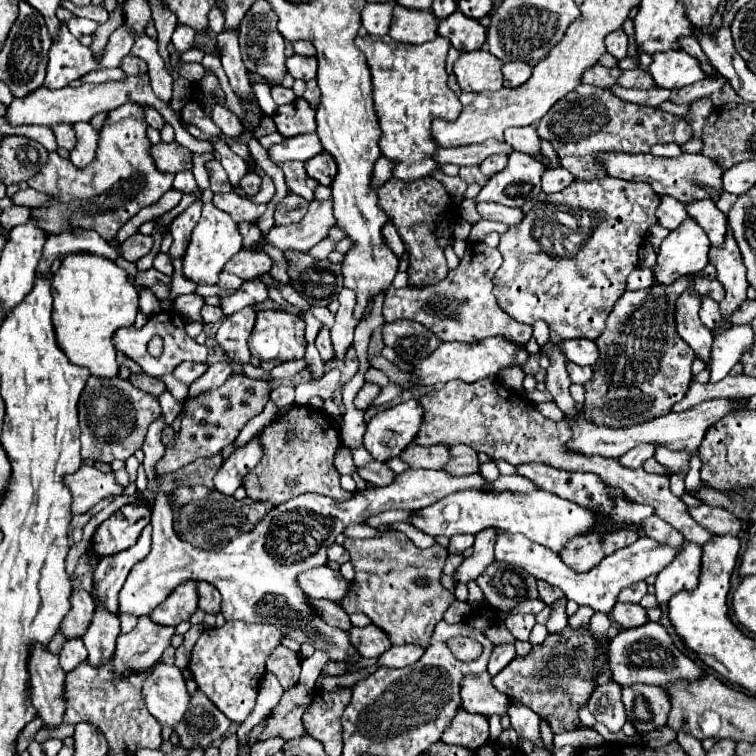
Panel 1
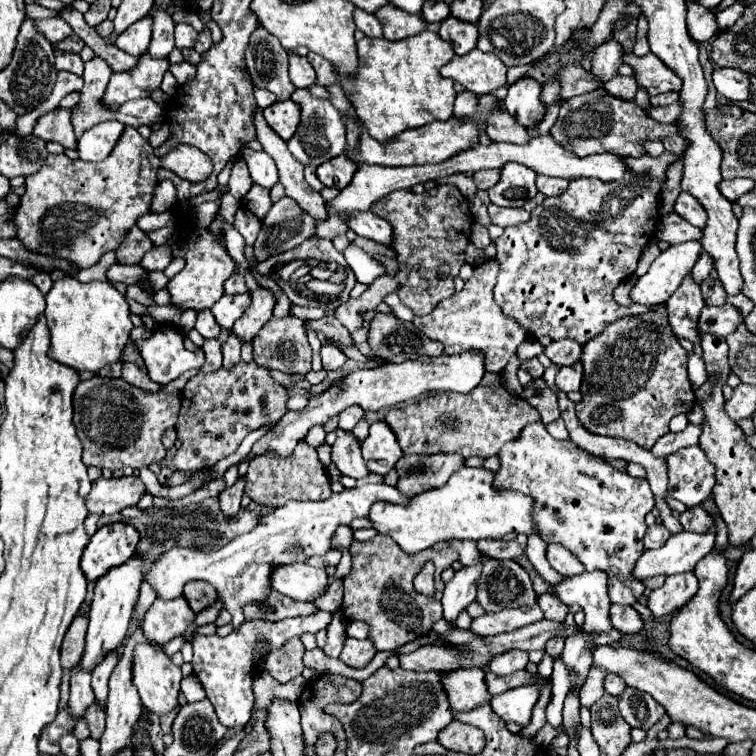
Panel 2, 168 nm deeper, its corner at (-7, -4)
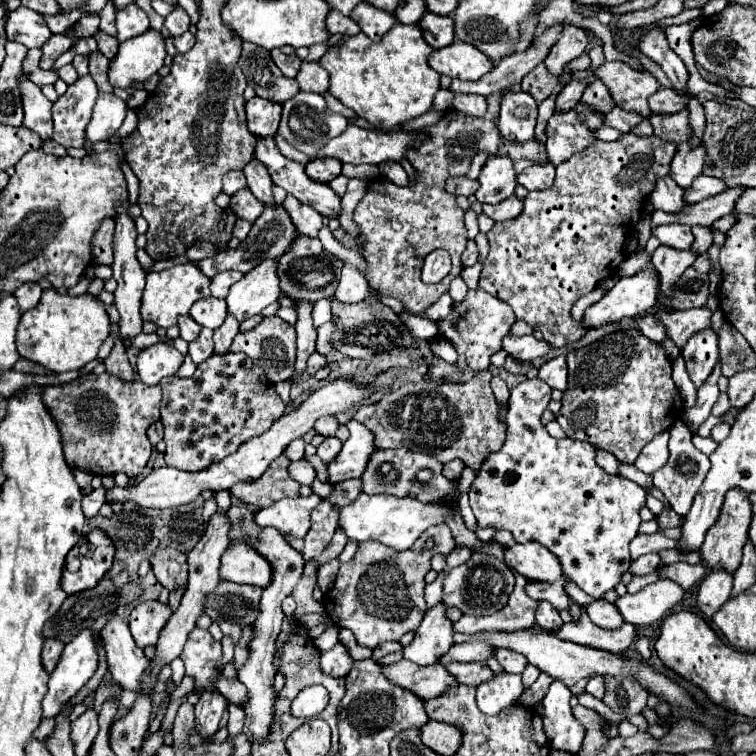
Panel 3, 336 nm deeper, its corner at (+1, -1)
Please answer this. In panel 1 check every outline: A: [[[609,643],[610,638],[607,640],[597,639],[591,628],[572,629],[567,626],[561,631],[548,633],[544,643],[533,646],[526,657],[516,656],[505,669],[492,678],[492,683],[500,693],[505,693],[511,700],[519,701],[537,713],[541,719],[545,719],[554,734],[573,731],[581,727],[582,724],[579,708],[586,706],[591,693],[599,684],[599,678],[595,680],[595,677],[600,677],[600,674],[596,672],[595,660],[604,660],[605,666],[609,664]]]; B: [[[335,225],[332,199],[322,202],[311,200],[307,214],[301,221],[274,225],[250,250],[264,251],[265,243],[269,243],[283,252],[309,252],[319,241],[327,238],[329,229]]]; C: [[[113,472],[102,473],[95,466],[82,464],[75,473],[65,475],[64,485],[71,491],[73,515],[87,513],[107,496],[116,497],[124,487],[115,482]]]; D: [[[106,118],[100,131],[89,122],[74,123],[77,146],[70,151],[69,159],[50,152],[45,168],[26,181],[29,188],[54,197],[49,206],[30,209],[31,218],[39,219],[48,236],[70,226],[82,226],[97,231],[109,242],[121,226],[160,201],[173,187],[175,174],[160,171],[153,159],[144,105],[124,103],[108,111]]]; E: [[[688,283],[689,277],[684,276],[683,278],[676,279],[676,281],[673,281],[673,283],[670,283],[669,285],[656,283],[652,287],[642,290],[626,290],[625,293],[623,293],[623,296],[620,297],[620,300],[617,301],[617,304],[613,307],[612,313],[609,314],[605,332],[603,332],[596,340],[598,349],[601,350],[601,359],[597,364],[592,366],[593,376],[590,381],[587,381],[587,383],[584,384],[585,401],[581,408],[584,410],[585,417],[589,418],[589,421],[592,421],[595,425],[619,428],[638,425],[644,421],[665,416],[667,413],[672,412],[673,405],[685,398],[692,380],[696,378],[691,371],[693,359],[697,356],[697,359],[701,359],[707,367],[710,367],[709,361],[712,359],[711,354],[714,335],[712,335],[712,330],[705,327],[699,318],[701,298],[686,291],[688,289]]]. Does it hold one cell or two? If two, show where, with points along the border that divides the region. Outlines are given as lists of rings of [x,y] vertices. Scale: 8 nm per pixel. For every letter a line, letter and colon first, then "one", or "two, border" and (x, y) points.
A: one
B: one
C: one
D: two, border (98, 131), (95, 154), (88, 164), (79, 168), (69, 158)
E: two, border (685, 289), (676, 299), (674, 308), (675, 327), (676, 332), (696, 355)

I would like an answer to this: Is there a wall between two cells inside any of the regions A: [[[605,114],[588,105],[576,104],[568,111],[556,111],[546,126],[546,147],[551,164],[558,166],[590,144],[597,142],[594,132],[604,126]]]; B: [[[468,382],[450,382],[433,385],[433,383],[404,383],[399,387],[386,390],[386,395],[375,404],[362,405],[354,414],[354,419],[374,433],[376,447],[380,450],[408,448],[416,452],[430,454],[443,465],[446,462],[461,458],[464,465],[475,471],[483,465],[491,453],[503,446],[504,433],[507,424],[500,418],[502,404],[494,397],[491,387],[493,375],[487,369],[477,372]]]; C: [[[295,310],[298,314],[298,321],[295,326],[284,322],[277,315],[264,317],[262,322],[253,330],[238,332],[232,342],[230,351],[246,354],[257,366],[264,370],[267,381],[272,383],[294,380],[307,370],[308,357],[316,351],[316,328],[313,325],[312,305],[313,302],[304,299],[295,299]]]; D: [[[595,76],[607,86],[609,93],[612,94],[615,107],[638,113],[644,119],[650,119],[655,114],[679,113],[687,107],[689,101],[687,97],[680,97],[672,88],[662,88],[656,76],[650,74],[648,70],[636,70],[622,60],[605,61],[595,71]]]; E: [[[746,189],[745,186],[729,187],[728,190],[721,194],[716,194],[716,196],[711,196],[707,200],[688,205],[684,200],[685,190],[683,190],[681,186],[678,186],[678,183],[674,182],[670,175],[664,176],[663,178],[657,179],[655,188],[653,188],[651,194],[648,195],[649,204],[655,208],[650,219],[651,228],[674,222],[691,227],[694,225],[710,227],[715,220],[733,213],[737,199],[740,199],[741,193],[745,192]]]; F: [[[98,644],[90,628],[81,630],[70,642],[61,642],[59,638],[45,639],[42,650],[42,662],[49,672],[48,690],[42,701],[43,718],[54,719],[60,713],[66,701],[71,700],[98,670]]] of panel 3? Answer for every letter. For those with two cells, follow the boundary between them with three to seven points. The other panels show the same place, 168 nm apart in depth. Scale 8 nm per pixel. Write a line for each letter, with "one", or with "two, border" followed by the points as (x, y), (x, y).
A: one
B: one
C: two, border (295, 326), (296, 355), (290, 379)
D: two, border (661, 87), (647, 98), (648, 108), (653, 114)
E: two, border (689, 205), (679, 212), (671, 214), (661, 209), (655, 209)
F: two, border (66, 643), (55, 668), (49, 673)

